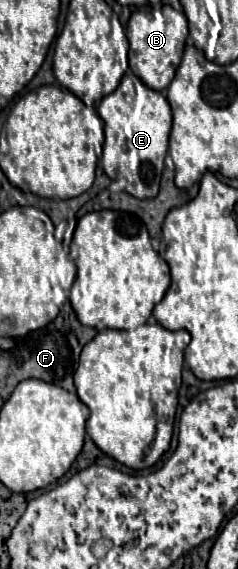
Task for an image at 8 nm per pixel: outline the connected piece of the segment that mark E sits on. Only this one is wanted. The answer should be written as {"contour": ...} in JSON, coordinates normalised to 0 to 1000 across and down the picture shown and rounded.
{"contour":[[[529,128],[496,156],[429,174],[408,197],[437,213],[445,241],[429,272],[437,304],[462,315],[521,315],[529,336],[580,350],[655,346],[723,223],[723,195],[697,170],[672,160],[622,156],[580,135]]]}

